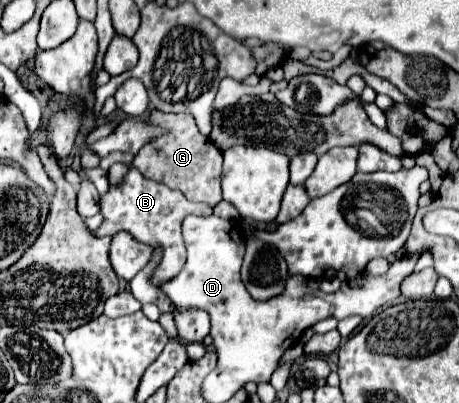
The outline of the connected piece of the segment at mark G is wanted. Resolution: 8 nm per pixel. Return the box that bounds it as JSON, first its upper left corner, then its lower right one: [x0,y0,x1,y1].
[133,110,223,206]

